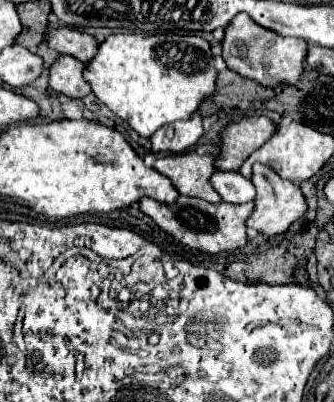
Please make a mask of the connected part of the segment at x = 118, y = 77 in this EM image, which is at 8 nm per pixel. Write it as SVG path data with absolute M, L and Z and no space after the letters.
M115 33L109 35L91 63L87 63L85 79L89 81L93 93L101 103L105 103L117 117L127 121L141 137L151 137L155 129L189 119L199 111L201 103L215 95L215 57L211 53L209 41L199 35L143 35L143 33Z

